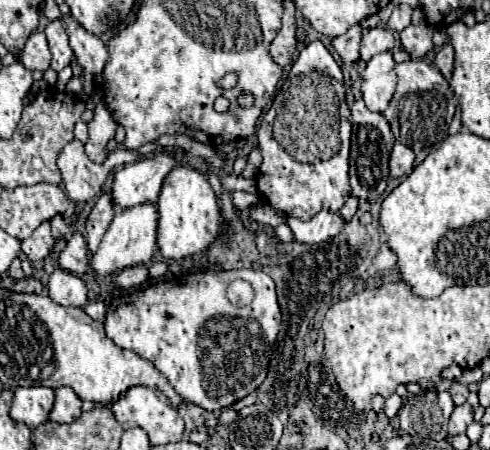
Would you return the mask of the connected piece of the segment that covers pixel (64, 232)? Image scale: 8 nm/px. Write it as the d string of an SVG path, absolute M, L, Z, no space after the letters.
M58 214L58 216L54 216L52 220L50 220L50 226L52 226L52 236L56 238L56 240L60 240L60 238L66 238L68 234L70 234L70 226L64 222L64 218Z

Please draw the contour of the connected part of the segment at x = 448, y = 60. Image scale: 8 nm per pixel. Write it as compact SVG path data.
M442 46L442 50L436 54L434 64L436 64L436 68L440 70L442 76L448 80L452 76L452 68L454 68L454 48Z

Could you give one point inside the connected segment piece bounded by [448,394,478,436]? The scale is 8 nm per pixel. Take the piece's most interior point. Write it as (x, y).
(462, 416)

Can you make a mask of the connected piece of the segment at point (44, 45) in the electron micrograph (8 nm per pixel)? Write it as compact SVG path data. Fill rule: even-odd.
M34 32L28 42L24 44L22 48L22 54L20 54L20 62L30 70L40 70L40 72L46 72L50 68L50 48L48 48L48 42L46 42L46 36L44 32Z

